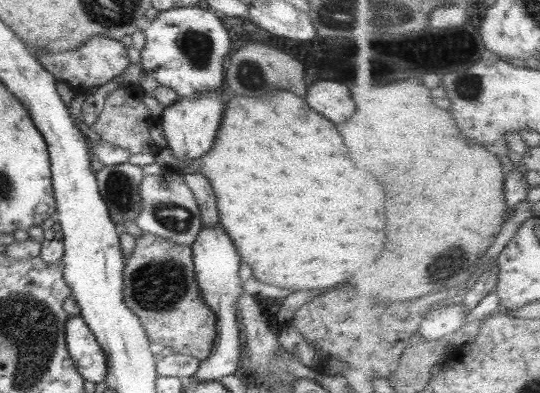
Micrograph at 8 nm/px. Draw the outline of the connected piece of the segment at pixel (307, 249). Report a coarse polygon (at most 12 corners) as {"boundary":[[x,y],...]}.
{"boundary":[[291,92],[233,96],[202,174],[252,276],[329,288],[385,188]]}

